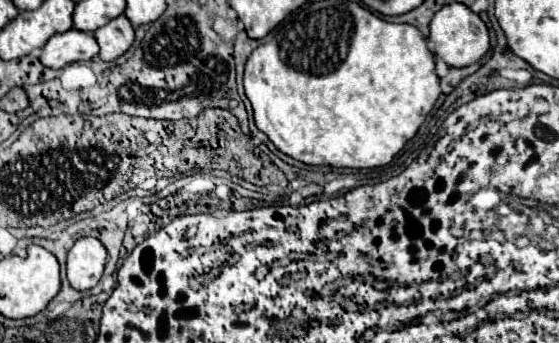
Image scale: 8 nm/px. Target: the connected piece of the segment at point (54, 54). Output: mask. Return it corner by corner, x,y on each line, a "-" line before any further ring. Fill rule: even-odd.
71,29
67,33
53,35
41,53
41,63
49,69
61,69
73,61
89,61
99,55
99,45
95,35

